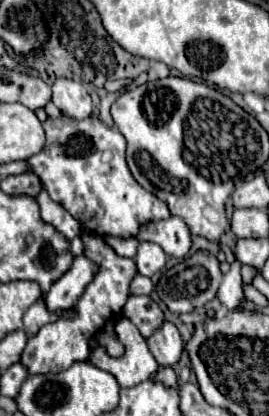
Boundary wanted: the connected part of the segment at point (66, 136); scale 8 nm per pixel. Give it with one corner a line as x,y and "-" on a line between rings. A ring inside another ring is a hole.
68,115
44,121
46,147
28,159
32,171
42,179
50,197
68,209
80,221
84,231
96,235
136,237
140,225
156,219
168,219
168,205
144,187
128,171
124,151
126,139
120,131
106,127
100,119
88,117
76,121

